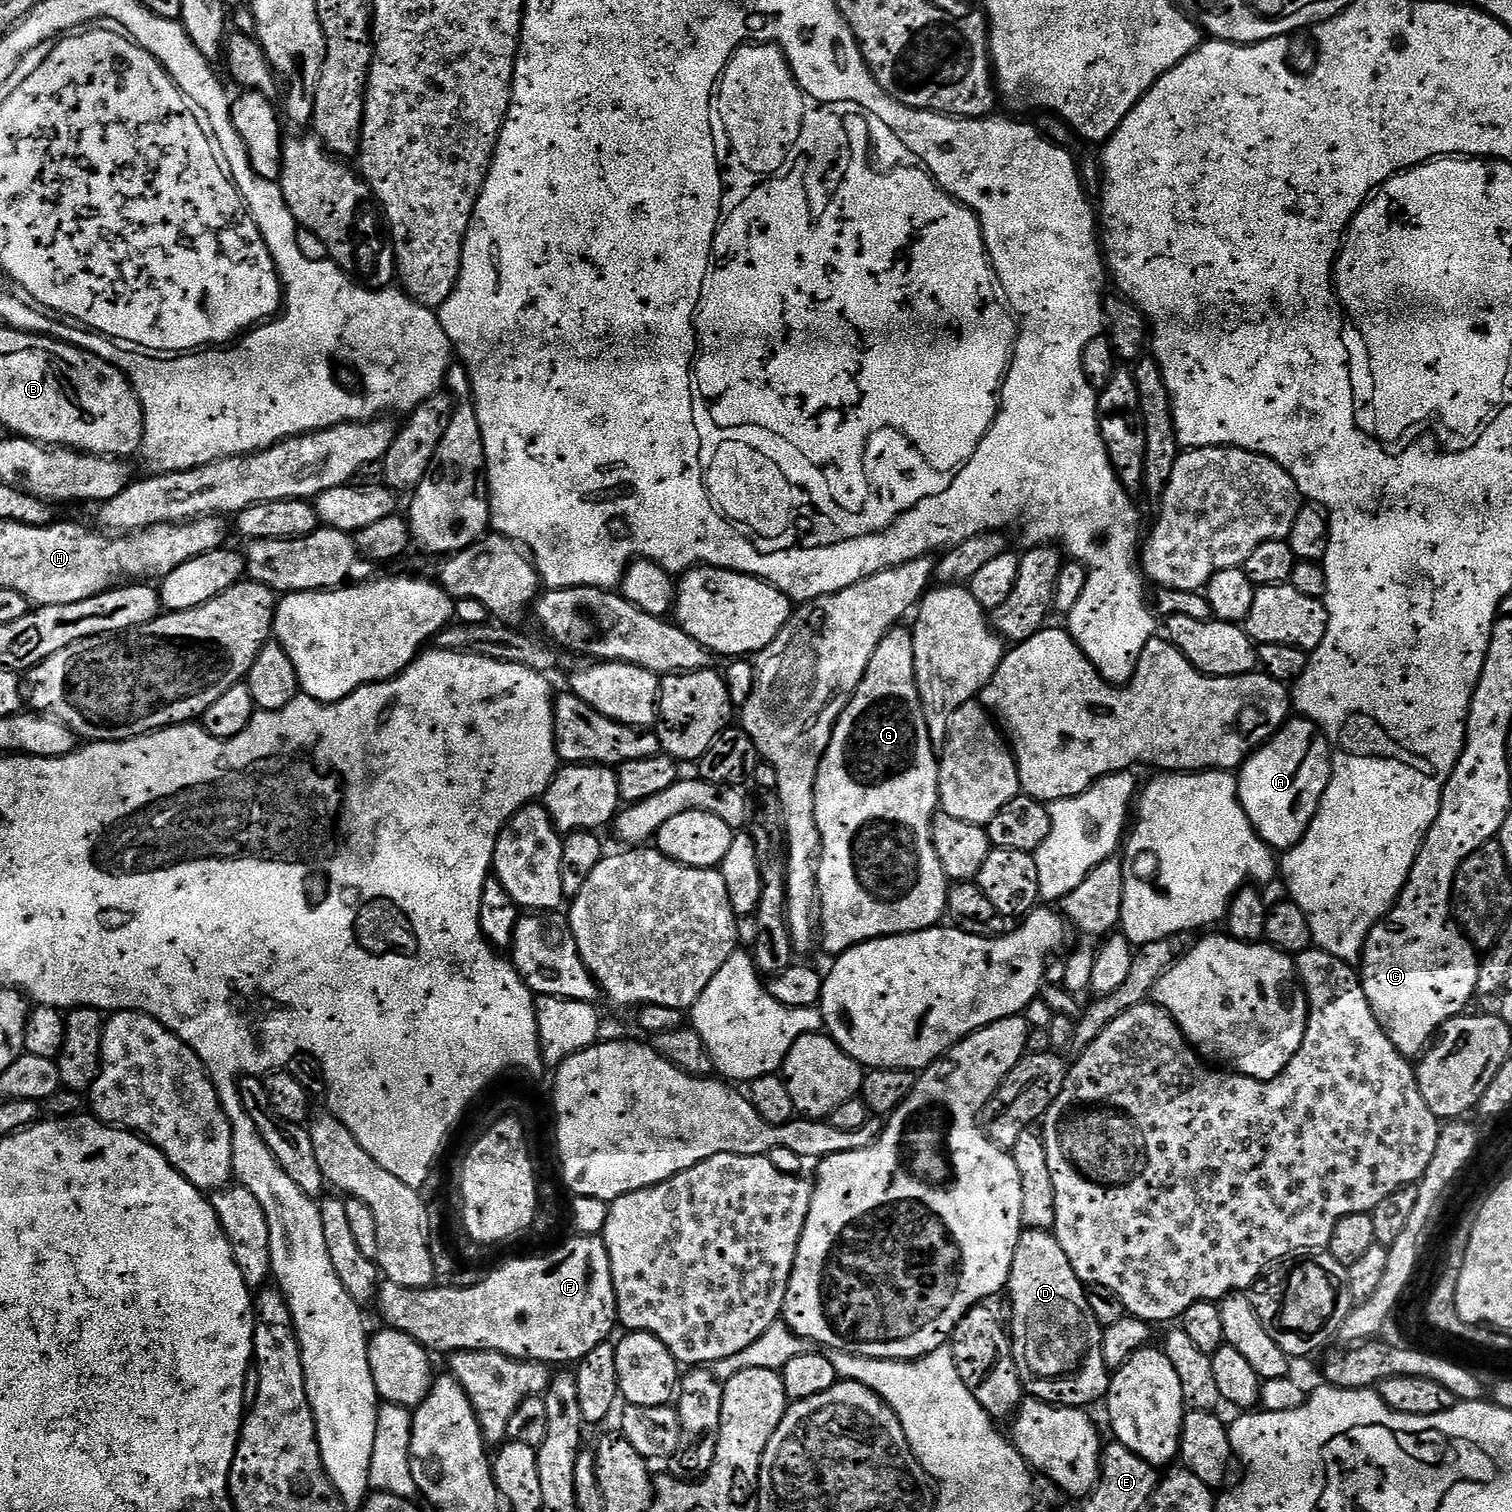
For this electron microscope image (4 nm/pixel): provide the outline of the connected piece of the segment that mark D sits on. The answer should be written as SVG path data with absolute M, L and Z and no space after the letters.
M1021 1231L1006 1297L1012 1303L1014 1362L1024 1391L1033 1400L1061 1408L1084 1408L1107 1397L1110 1370L1102 1354L1104 1328L1086 1302L1085 1287L1052 1232Z

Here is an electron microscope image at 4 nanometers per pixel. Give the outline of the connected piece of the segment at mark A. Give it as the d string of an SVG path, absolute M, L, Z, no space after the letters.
M1303 718L1285 720L1278 731L1240 765L1240 801L1254 830L1269 848L1287 850L1300 841L1322 802L1322 794L1326 794L1331 777L1332 746L1314 721Z

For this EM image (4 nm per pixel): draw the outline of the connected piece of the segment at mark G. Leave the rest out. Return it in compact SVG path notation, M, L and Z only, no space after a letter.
M907 627L891 628L878 642L870 666L832 731L814 790L820 854L816 885L820 895L818 940L831 954L883 936L937 927L948 911L950 881L932 841L932 820L940 808L940 761L926 726L914 674L914 642Z

